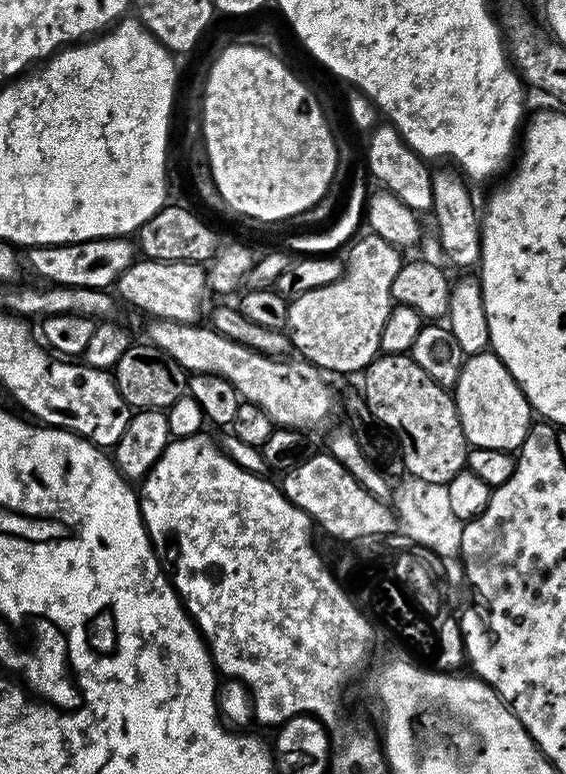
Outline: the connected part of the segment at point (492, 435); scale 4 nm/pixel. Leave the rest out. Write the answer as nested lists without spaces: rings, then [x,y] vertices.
[[[491,350],[480,352],[477,356],[469,355],[459,372],[454,399],[464,437],[468,439],[469,445],[472,448],[515,453],[526,442],[534,423],[532,406],[525,398],[524,391],[516,384],[516,379]]]

